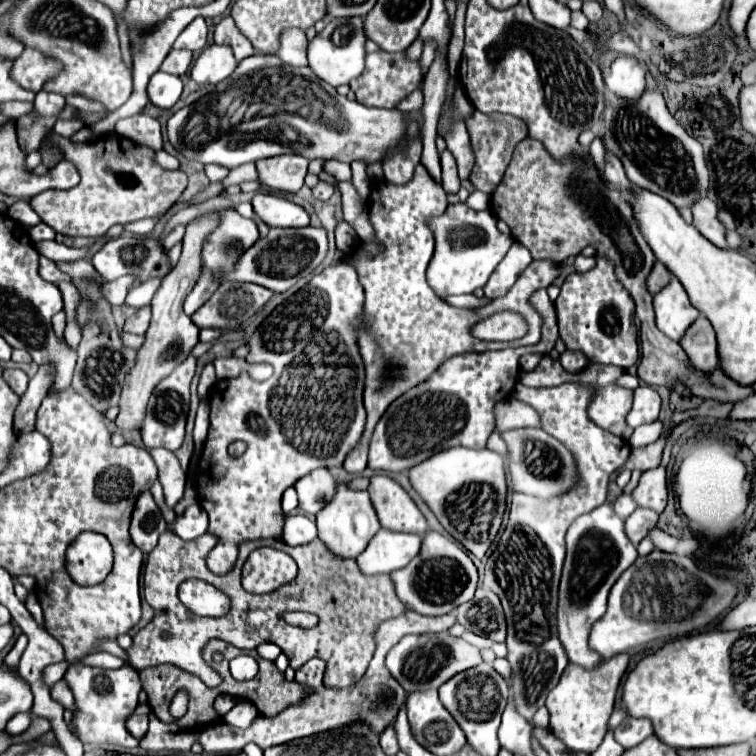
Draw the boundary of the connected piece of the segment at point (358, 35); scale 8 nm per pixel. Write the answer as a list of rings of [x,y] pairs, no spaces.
[[[333,18],[313,40],[307,44],[309,68],[331,86],[349,84],[363,72],[365,66],[365,32],[363,18]]]

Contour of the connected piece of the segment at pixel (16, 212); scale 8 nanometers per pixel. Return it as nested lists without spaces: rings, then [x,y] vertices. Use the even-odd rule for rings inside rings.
[[[17,200],[17,204],[9,206],[7,214],[9,214],[13,220],[21,222],[23,226],[35,226],[35,224],[41,222],[41,218],[37,216],[37,212],[33,212],[33,208],[29,206],[27,200]]]

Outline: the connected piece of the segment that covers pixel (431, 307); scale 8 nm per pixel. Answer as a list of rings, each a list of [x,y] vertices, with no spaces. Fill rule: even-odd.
[[[419,164],[415,176],[405,186],[395,186],[389,182],[373,184],[369,202],[371,224],[375,228],[377,240],[385,244],[385,252],[375,258],[361,256],[355,266],[359,282],[365,290],[365,328],[359,332],[359,346],[367,372],[363,394],[367,426],[359,444],[345,458],[343,466],[351,474],[359,474],[367,468],[369,438],[385,408],[403,392],[425,382],[447,358],[463,352],[485,352],[537,344],[541,338],[541,316],[531,308],[529,296],[539,288],[551,286],[563,270],[561,264],[553,264],[549,260],[533,260],[505,296],[495,298],[491,304],[477,310],[455,308],[435,296],[425,280],[425,270],[435,248],[435,238],[433,232],[427,228],[427,220],[445,212],[449,204],[447,192],[441,188],[441,184],[429,176],[425,166]],[[503,310],[519,312],[521,316],[525,316],[525,322],[529,324],[527,336],[505,344],[473,340],[473,336],[469,336],[469,328],[473,328],[477,320]]]

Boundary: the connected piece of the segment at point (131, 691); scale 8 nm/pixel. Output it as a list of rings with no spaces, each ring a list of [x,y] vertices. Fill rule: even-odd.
[[[73,664],[69,666],[65,680],[73,690],[75,708],[77,708],[71,724],[75,728],[77,738],[83,744],[99,746],[103,742],[111,742],[111,744],[119,744],[127,748],[135,748],[139,744],[139,740],[133,738],[125,728],[125,718],[135,712],[137,696],[141,692],[137,670],[133,670],[129,664],[117,670],[101,670],[101,668],[91,668],[83,664]]]

